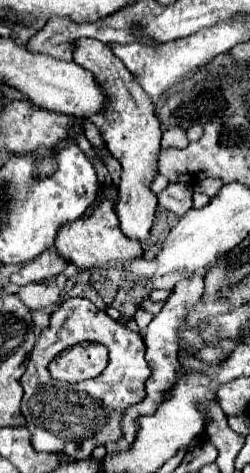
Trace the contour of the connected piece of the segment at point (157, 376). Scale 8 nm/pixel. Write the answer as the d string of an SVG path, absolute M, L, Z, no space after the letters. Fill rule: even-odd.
M196 276L196 278L190 278L190 280L182 280L176 284L176 288L172 290L170 298L166 300L166 304L162 306L162 312L148 324L148 330L144 334L144 344L146 344L146 362L152 370L148 382L146 382L146 398L140 402L140 404L132 404L124 410L124 416L122 416L122 422L120 422L120 430L122 430L122 436L120 440L116 442L108 442L106 444L106 450L124 450L130 446L130 442L134 440L136 436L136 426L134 426L134 420L142 414L152 414L158 404L164 400L162 392L166 394L168 386L176 380L174 374L178 374L178 368L180 368L180 362L178 362L178 334L182 332L182 322L186 322L186 314L190 312L190 306L194 306L200 298L202 298L202 292L204 292L204 282L202 282L202 276Z

